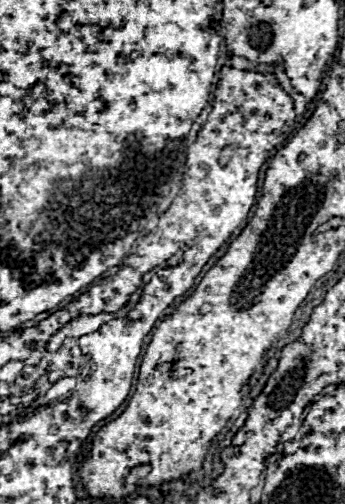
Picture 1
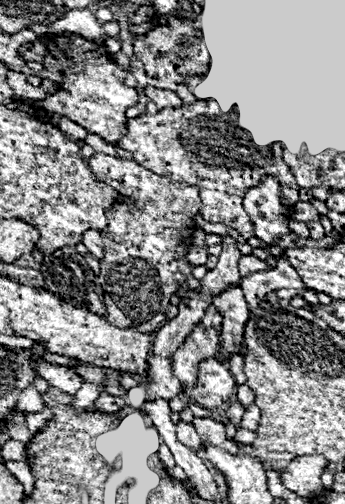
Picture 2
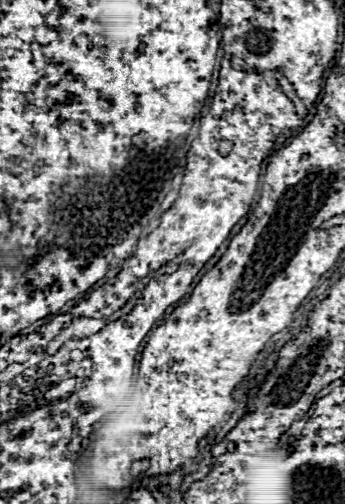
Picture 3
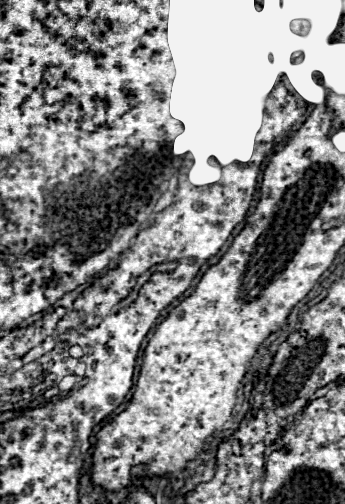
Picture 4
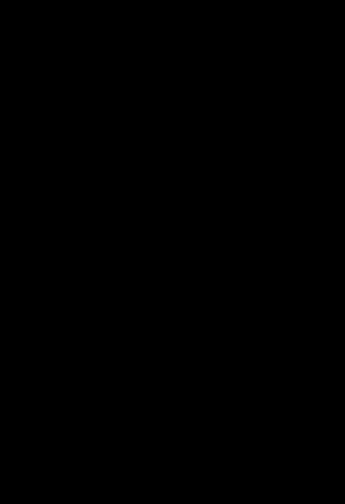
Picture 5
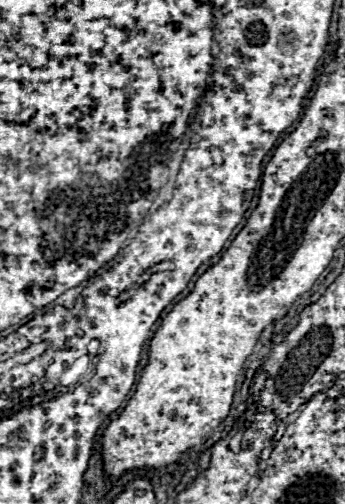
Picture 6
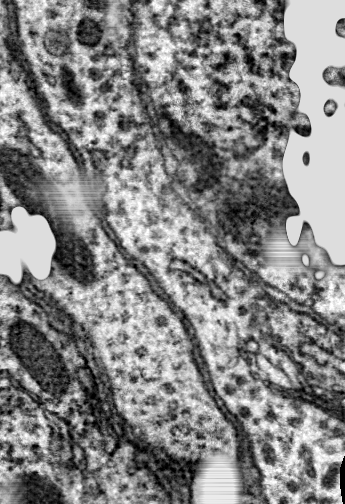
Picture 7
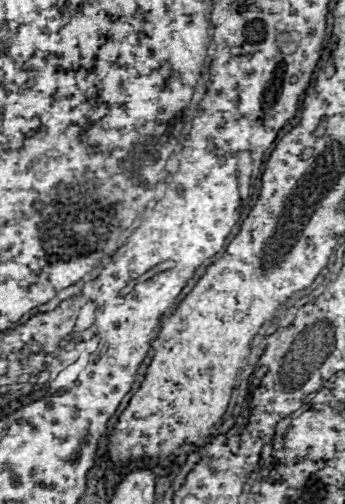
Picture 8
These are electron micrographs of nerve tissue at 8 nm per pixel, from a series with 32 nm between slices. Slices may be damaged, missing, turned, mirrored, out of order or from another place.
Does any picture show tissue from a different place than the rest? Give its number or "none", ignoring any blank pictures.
2

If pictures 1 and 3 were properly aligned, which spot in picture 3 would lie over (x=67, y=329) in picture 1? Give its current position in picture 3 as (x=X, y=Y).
(x=68, y=334)

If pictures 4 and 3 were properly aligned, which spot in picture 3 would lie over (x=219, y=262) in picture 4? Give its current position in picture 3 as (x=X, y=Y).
(x=216, y=265)

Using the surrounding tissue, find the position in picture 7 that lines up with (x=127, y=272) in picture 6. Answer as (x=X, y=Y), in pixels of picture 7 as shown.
(x=217, y=272)

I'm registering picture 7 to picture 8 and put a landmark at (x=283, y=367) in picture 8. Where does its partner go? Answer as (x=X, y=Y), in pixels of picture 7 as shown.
(x=61, y=367)

